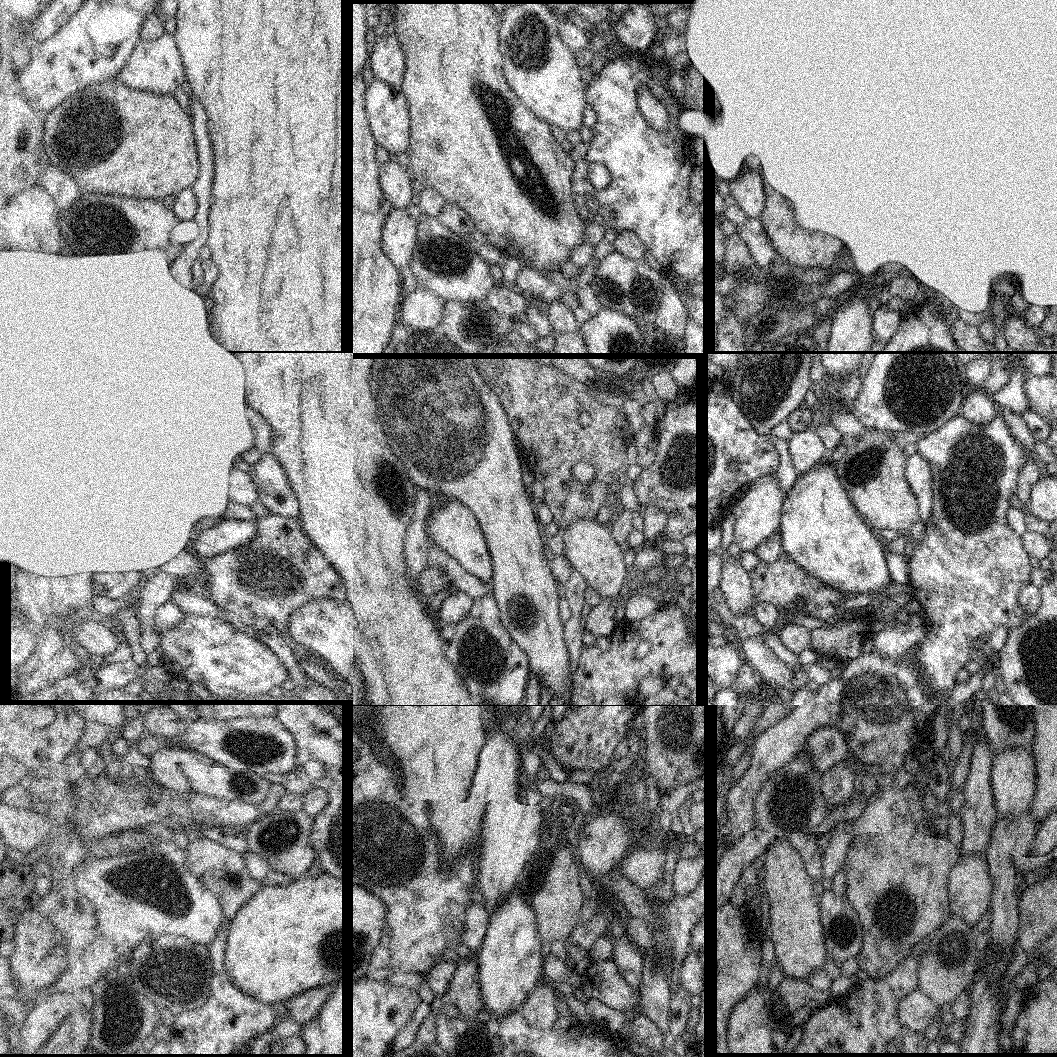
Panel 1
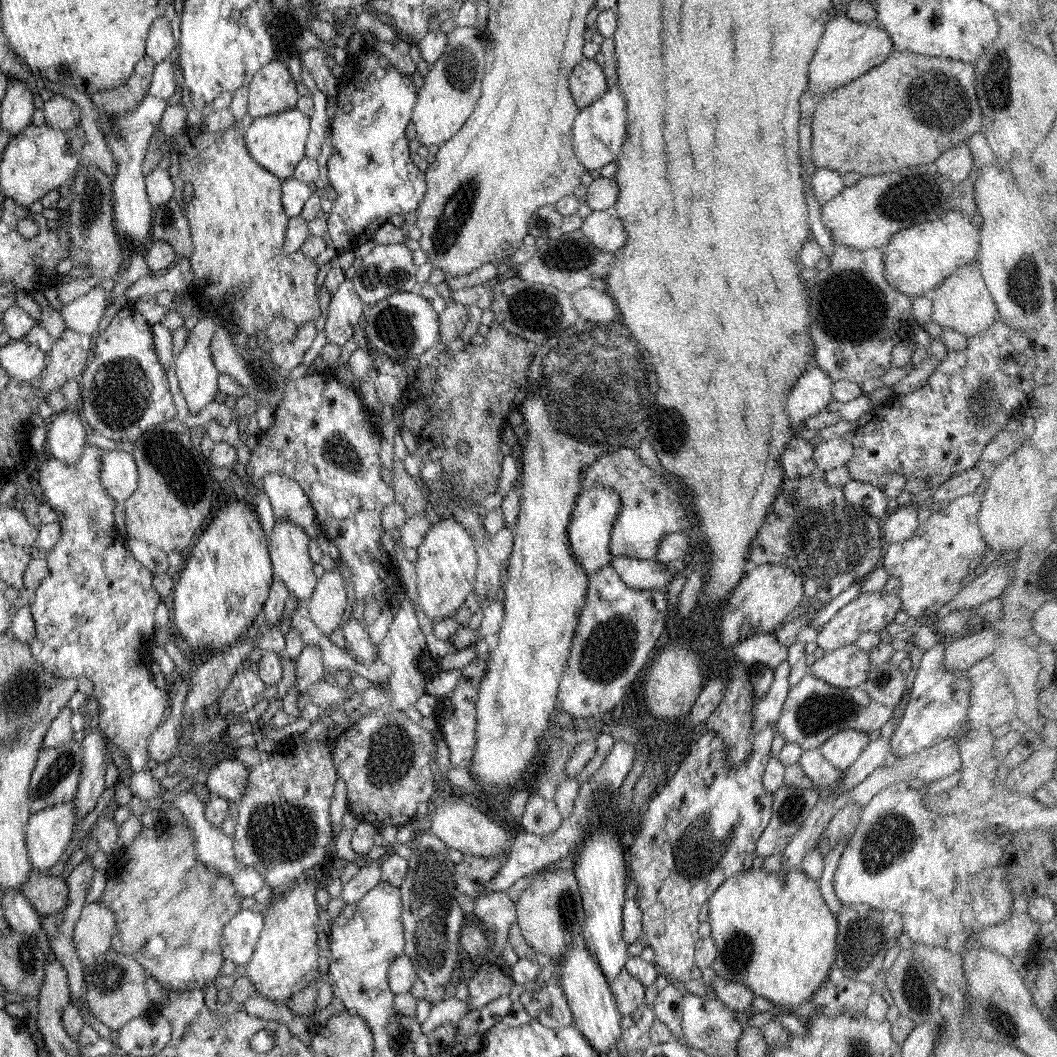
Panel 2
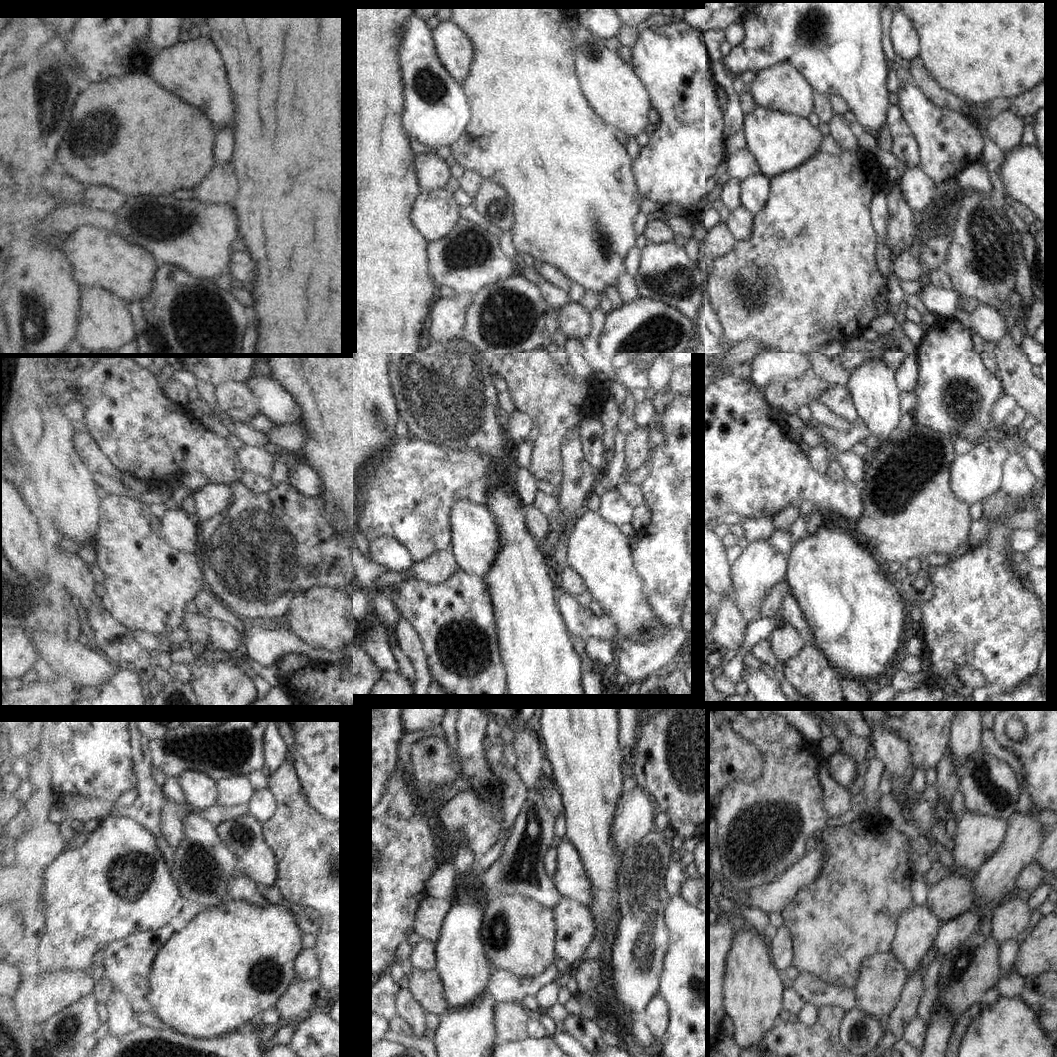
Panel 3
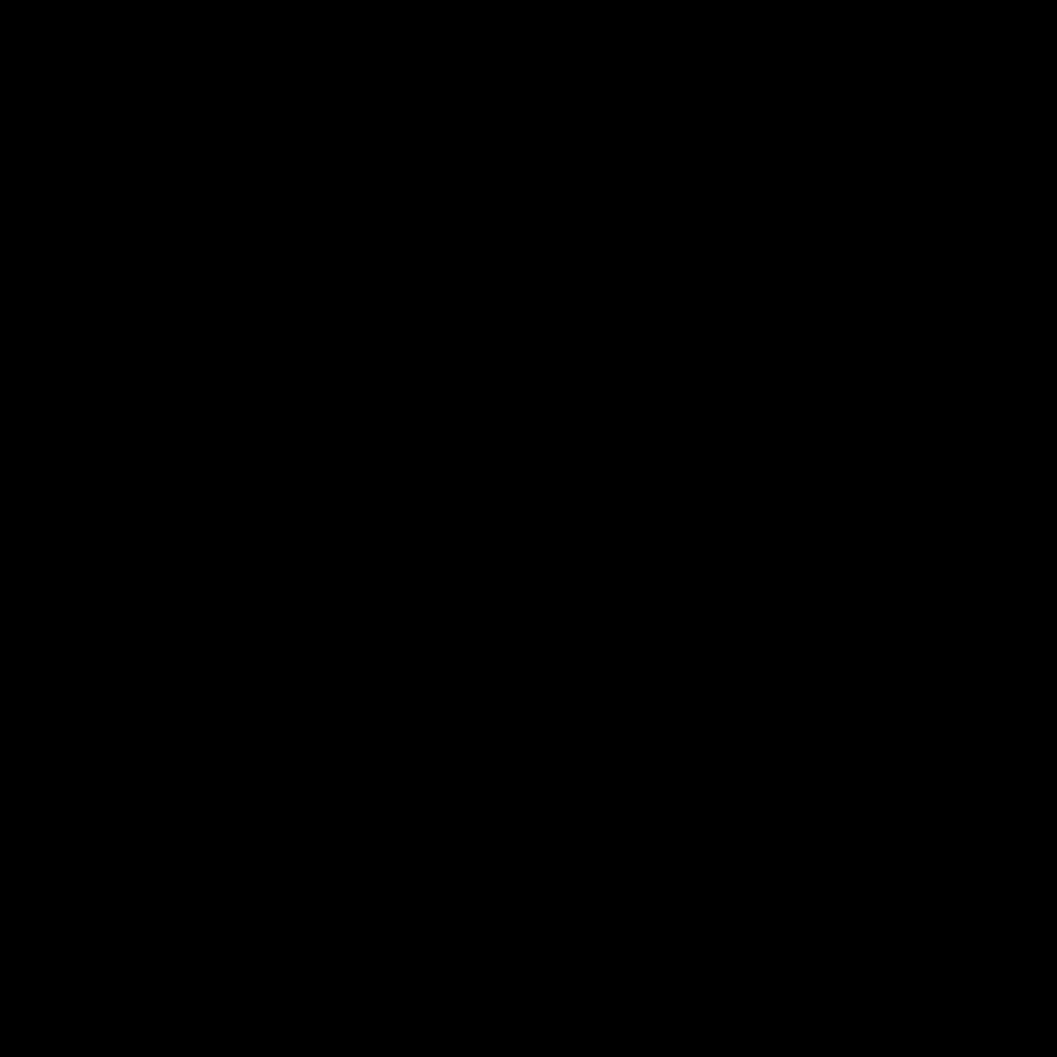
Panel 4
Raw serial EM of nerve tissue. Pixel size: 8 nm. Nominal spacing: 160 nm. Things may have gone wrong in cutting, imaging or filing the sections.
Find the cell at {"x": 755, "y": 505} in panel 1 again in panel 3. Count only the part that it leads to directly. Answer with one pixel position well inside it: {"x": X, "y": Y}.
{"x": 762, "y": 567}

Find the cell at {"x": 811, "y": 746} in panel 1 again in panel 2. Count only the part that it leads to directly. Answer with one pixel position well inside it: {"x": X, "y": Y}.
{"x": 227, "y": 778}

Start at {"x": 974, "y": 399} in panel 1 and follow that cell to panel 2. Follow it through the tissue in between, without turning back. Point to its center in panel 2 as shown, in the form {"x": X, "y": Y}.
{"x": 67, "y": 436}

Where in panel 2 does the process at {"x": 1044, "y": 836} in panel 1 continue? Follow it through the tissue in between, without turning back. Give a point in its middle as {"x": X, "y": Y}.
{"x": 19, "y": 915}

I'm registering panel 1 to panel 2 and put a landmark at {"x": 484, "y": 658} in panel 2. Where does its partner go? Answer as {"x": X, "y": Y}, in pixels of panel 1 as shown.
{"x": 582, "y": 648}

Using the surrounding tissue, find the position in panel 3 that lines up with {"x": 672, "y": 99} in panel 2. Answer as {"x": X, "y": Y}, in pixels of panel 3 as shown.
{"x": 361, "y": 71}

